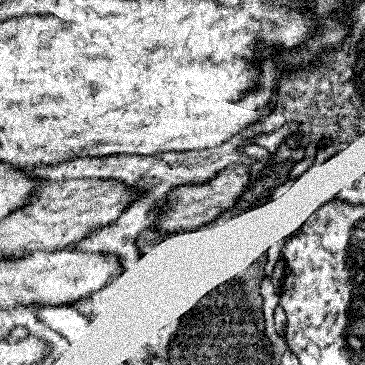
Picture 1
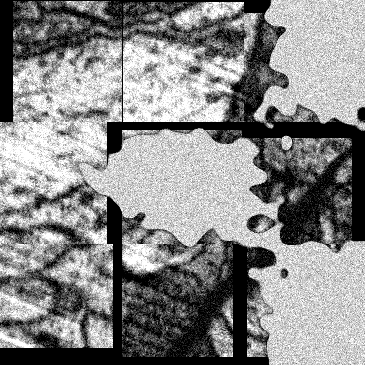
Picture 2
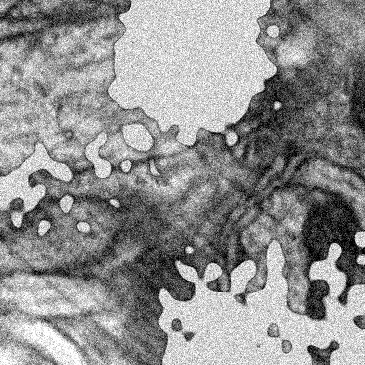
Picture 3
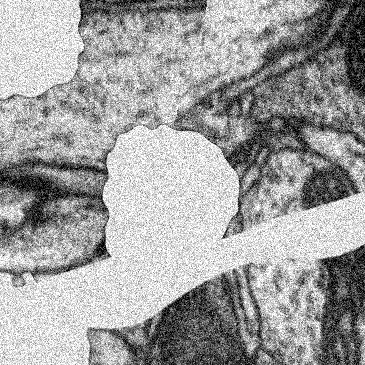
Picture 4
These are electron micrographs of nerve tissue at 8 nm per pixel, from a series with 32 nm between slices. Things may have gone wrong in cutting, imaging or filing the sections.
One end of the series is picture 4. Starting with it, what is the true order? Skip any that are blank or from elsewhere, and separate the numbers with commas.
4, 3, 1, 2

